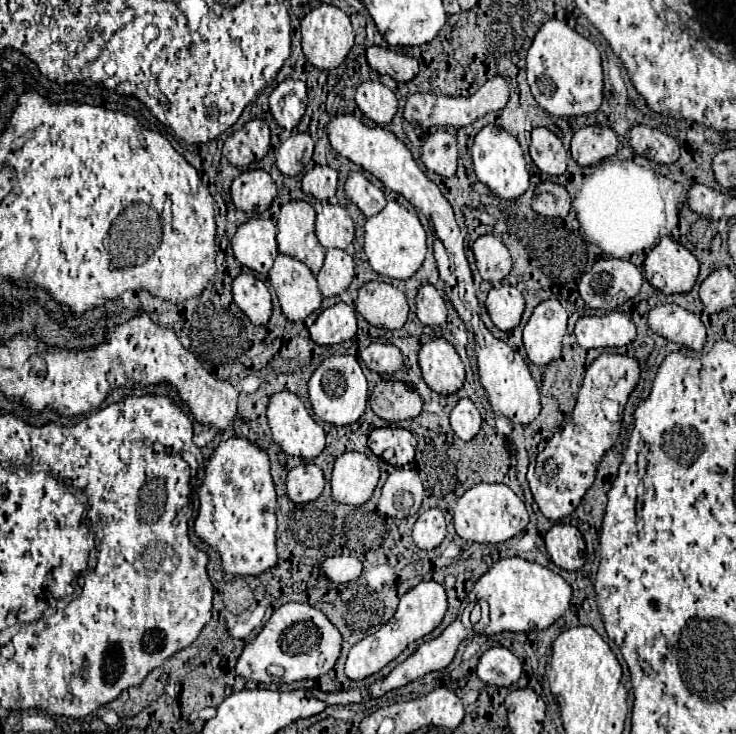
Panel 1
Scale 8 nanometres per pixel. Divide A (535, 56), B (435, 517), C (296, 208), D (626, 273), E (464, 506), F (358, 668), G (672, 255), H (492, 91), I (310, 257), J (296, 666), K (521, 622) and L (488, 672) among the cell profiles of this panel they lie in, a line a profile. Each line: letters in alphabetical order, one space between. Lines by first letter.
A
B
C I
D
E
F
G
H
J
K
L

